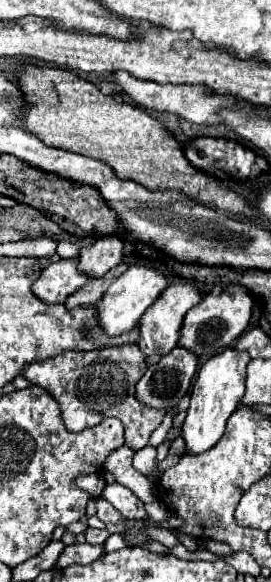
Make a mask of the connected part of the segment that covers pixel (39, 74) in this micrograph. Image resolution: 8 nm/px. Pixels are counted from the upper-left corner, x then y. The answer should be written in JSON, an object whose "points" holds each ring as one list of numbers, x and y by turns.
{"points":[[25,63,21,65,17,87,21,91,23,129,35,133,47,145,99,159,107,163,117,177,137,181,153,191,177,189,213,209,245,215,253,213,241,195,223,189,215,179,195,169,185,159,179,141,175,141,157,119,139,107,103,95,97,85,81,79,73,71]]}

